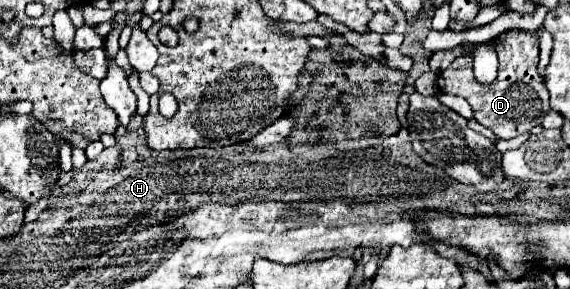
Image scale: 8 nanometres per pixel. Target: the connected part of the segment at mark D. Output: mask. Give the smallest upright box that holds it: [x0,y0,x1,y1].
[438,30,550,138]

